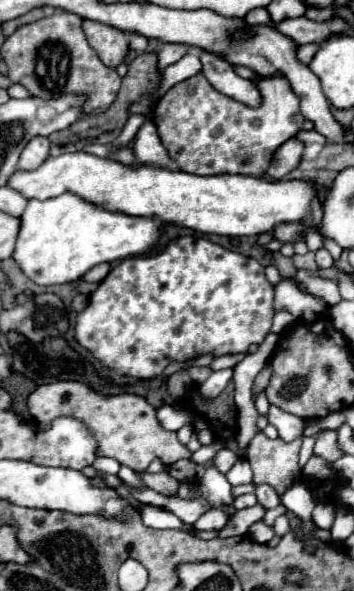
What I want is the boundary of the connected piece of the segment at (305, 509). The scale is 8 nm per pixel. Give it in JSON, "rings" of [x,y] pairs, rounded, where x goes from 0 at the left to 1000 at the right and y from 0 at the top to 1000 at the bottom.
{"rings":[[[833,816],[811,826],[811,832],[794,839],[794,853],[822,863],[828,870],[839,870],[856,883],[862,883],[862,893],[870,897],[884,897],[895,910],[910,914],[935,915],[935,902],[929,897],[907,895],[884,887],[879,880],[879,863],[890,856],[884,849],[884,836],[879,829],[867,829],[867,822],[856,816]]]}

